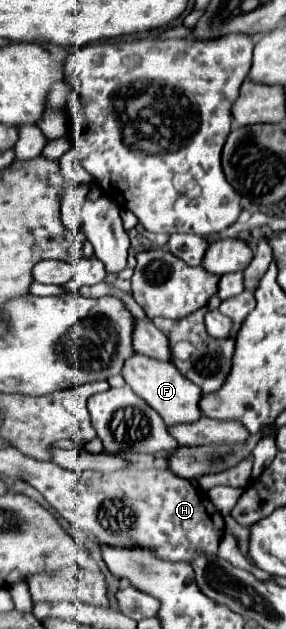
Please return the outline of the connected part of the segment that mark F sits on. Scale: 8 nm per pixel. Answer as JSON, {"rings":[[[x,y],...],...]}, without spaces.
{"rings":[[[134,353],[124,371],[122,371],[126,383],[136,391],[136,395],[140,395],[162,419],[168,427],[176,425],[176,423],[196,423],[202,417],[200,411],[200,399],[202,399],[202,389],[194,383],[190,383],[190,379],[186,379],[170,361],[158,361],[146,355],[138,355]]]}

